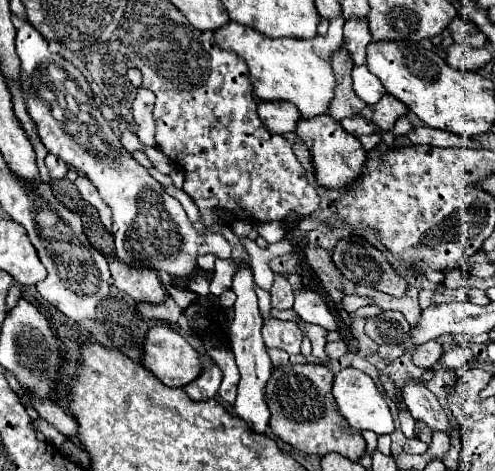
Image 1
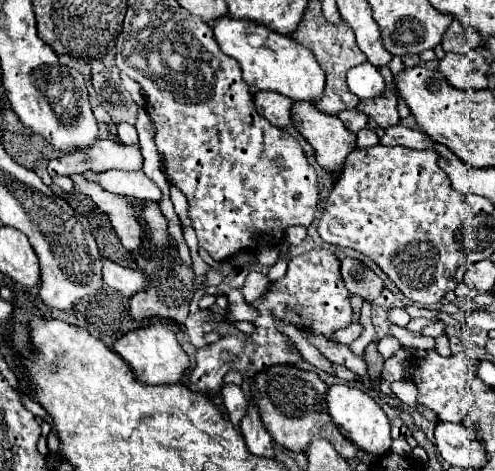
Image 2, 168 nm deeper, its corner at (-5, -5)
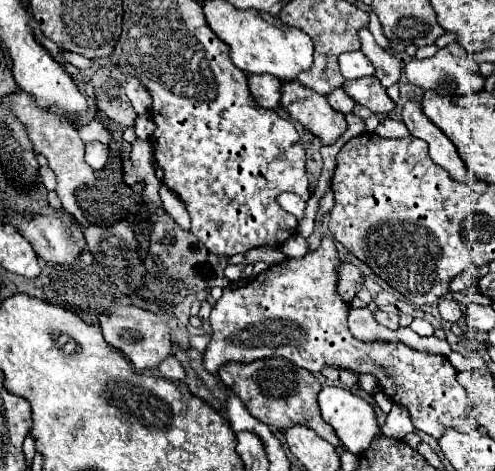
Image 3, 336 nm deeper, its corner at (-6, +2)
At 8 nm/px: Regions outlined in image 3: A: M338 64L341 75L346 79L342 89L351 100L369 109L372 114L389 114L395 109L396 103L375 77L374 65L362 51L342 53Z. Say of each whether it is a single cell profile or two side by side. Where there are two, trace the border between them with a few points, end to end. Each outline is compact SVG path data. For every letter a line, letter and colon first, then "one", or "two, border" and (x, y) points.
A: two, border (374, 76), (362, 76), (346, 80)

